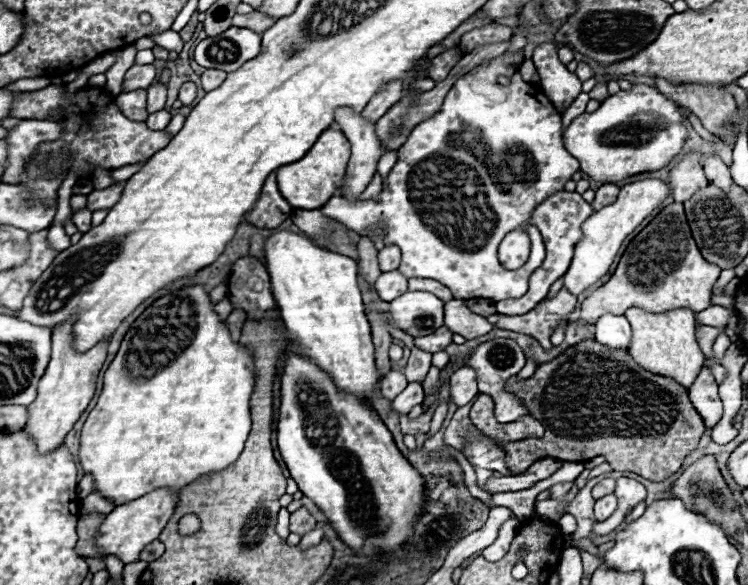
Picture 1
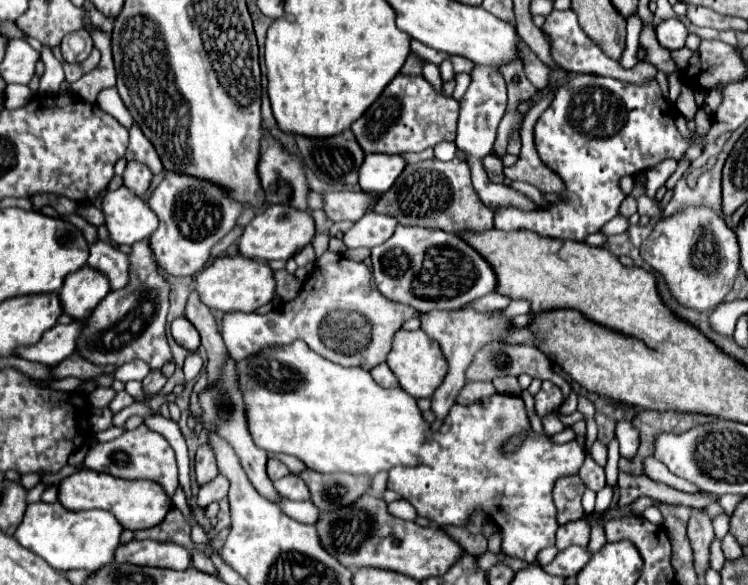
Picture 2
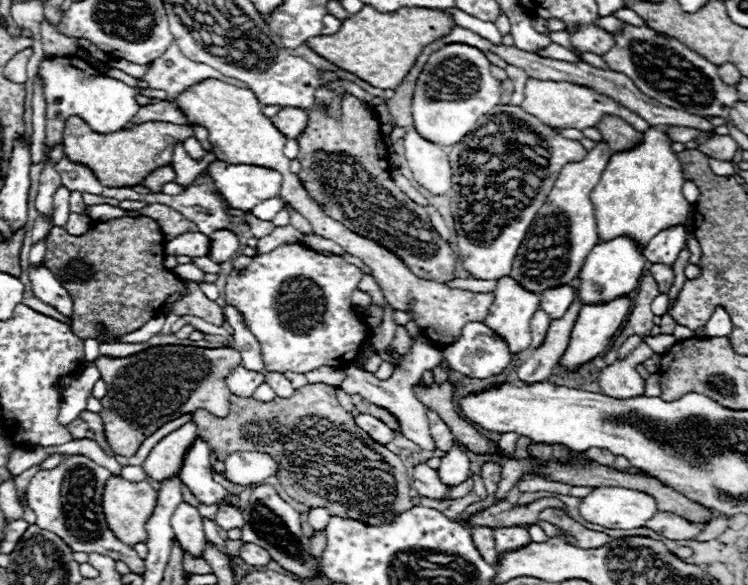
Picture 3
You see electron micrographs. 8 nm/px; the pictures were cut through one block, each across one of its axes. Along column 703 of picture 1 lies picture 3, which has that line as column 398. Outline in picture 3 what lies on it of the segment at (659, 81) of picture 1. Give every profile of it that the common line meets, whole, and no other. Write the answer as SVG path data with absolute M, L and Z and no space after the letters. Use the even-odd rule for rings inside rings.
M430 44L422 50L420 58L416 60L416 64L412 66L412 70L408 72L406 80L394 90L396 96L386 100L388 108L390 108L390 114L394 118L394 122L398 126L410 126L412 124L412 114L410 114L410 104L412 104L412 96L414 96L414 86L416 86L416 80L418 80L418 74L422 72L428 56L432 54L434 50L430 50Z

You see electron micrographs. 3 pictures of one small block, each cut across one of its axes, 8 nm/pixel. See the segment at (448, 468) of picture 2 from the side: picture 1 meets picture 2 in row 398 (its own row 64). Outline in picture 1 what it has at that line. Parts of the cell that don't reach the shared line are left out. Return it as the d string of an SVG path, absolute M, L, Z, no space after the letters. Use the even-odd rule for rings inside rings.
M524 50L520 52L506 52L498 58L492 58L488 62L484 62L482 66L478 66L476 70L468 72L466 76L462 76L454 86L452 90L446 94L442 106L438 112L434 112L428 120L420 122L414 126L414 130L410 132L408 140L402 144L402 148L398 148L398 162L396 166L390 170L390 174L386 176L384 184L382 184L382 192L378 196L378 200L360 200L360 202L346 202L344 198L340 196L332 196L328 200L328 204L324 204L320 210L324 216L330 216L338 222L342 222L348 230L354 230L362 236L370 234L370 228L378 226L378 224L384 224L384 244L396 244L400 250L402 250L402 264L400 264L400 272L408 278L432 278L432 280L438 280L442 282L444 286L448 286L454 294L454 298L458 300L470 300L470 298L486 298L486 300L492 300L492 302L500 302L500 300L508 300L508 298L522 298L526 292L528 292L528 278L530 274L542 264L544 260L544 242L542 242L542 236L538 232L536 226L528 226L528 234L530 234L530 240L532 240L532 250L530 250L530 258L528 262L518 268L518 270L506 270L500 266L498 258L496 258L496 252L498 252L498 244L502 242L502 238L510 232L510 230L516 230L520 228L522 224L528 222L528 218L532 216L532 210L548 196L564 190L564 184L572 178L574 172L578 172L578 160L564 148L562 144L562 118L560 114L554 110L552 102L544 96L544 92L540 90L538 84L528 84L520 78L520 66L522 66L522 60L524 60ZM498 76L508 76L512 80L510 86L502 86L496 82Z

